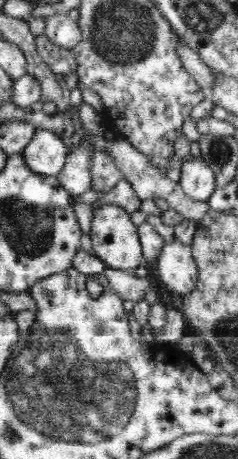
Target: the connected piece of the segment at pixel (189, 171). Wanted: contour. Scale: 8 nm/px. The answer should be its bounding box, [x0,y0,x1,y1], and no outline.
[179,154,217,201]

